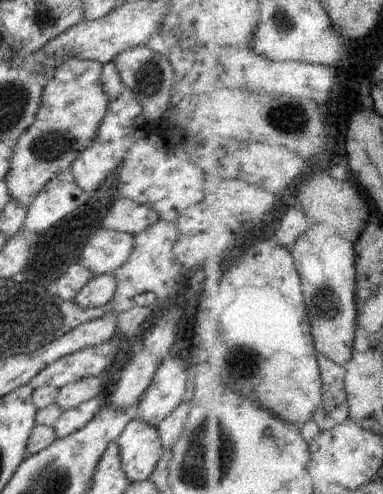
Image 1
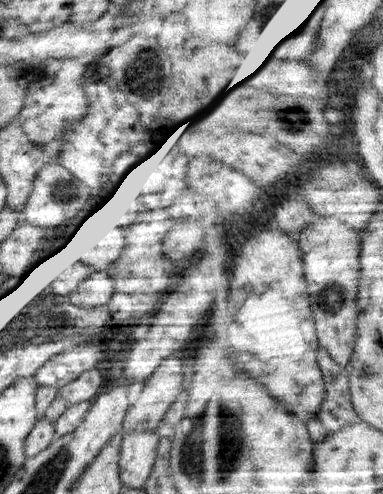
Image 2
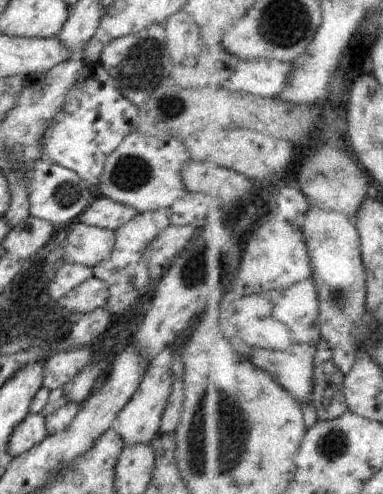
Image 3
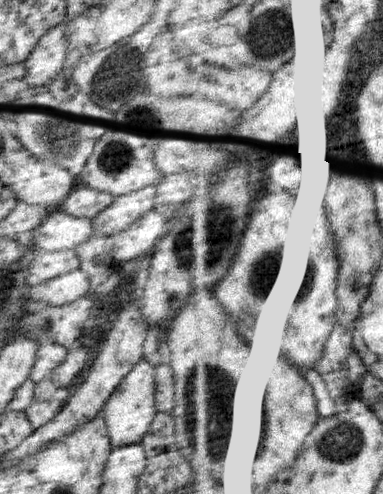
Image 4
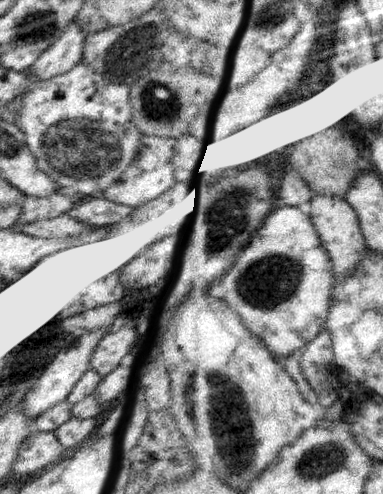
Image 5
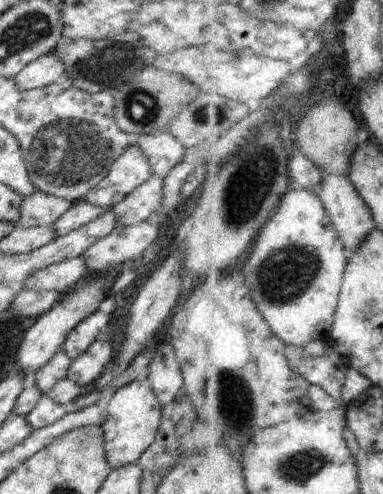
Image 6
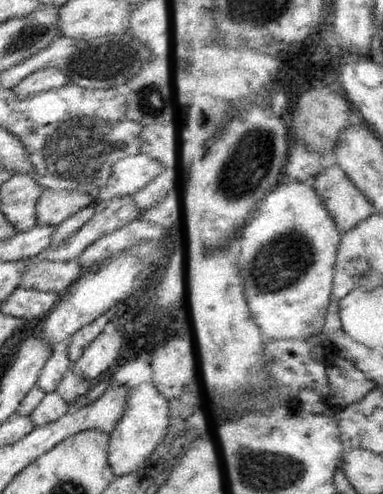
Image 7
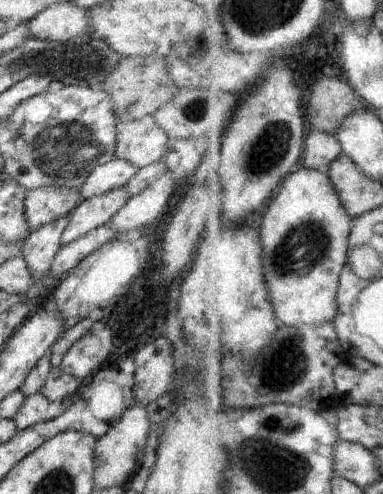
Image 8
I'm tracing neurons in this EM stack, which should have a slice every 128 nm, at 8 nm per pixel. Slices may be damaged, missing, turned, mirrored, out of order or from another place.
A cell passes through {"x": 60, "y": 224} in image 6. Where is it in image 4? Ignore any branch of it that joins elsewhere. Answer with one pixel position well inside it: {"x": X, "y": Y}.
{"x": 86, "y": 203}

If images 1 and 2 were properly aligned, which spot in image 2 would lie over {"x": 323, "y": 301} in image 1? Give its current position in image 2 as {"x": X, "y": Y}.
{"x": 322, "y": 298}

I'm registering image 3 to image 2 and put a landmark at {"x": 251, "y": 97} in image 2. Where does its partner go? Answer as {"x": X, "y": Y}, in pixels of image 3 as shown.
{"x": 253, "y": 102}

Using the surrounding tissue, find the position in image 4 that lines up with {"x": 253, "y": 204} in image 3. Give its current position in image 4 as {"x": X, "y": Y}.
{"x": 243, "y": 191}

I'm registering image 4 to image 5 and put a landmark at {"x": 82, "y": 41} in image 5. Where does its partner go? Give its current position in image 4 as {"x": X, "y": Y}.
{"x": 57, "y": 60}

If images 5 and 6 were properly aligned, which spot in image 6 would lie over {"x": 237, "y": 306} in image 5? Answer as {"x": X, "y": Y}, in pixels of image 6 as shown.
{"x": 252, "y": 308}

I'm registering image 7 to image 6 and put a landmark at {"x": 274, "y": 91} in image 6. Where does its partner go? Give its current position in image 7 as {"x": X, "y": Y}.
{"x": 262, "y": 92}

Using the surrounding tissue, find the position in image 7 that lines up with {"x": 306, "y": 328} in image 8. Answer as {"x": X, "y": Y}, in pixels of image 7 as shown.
{"x": 294, "y": 329}

